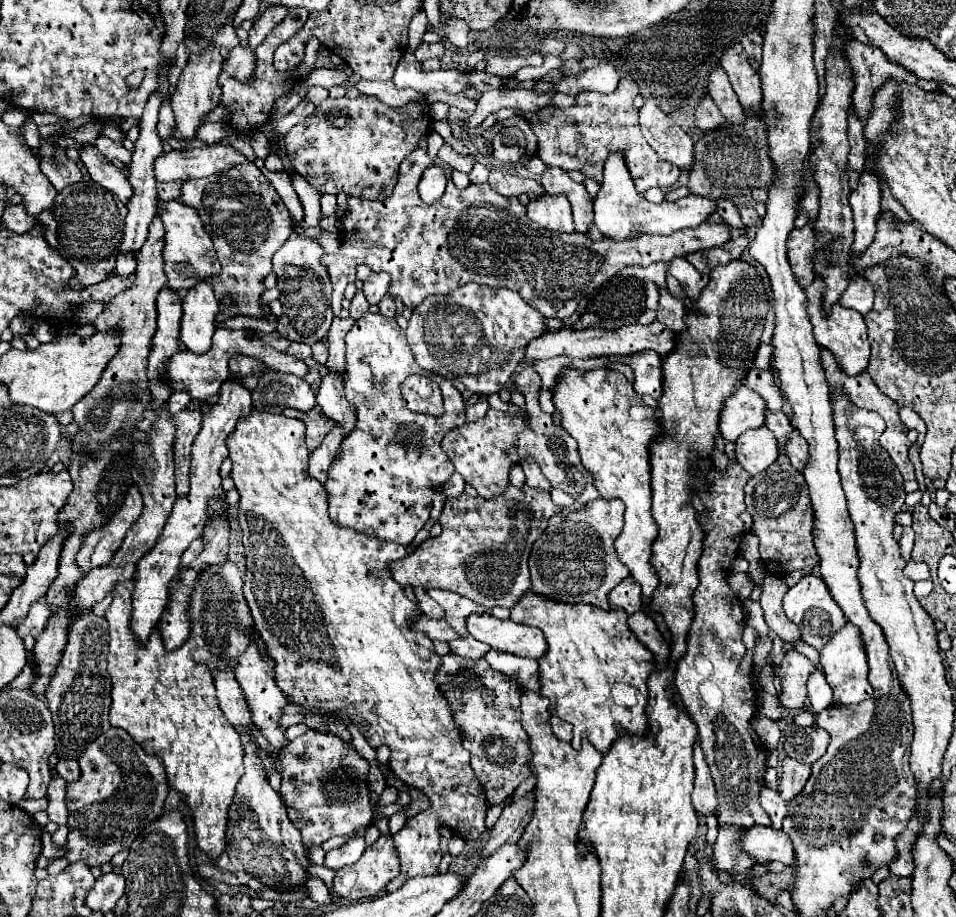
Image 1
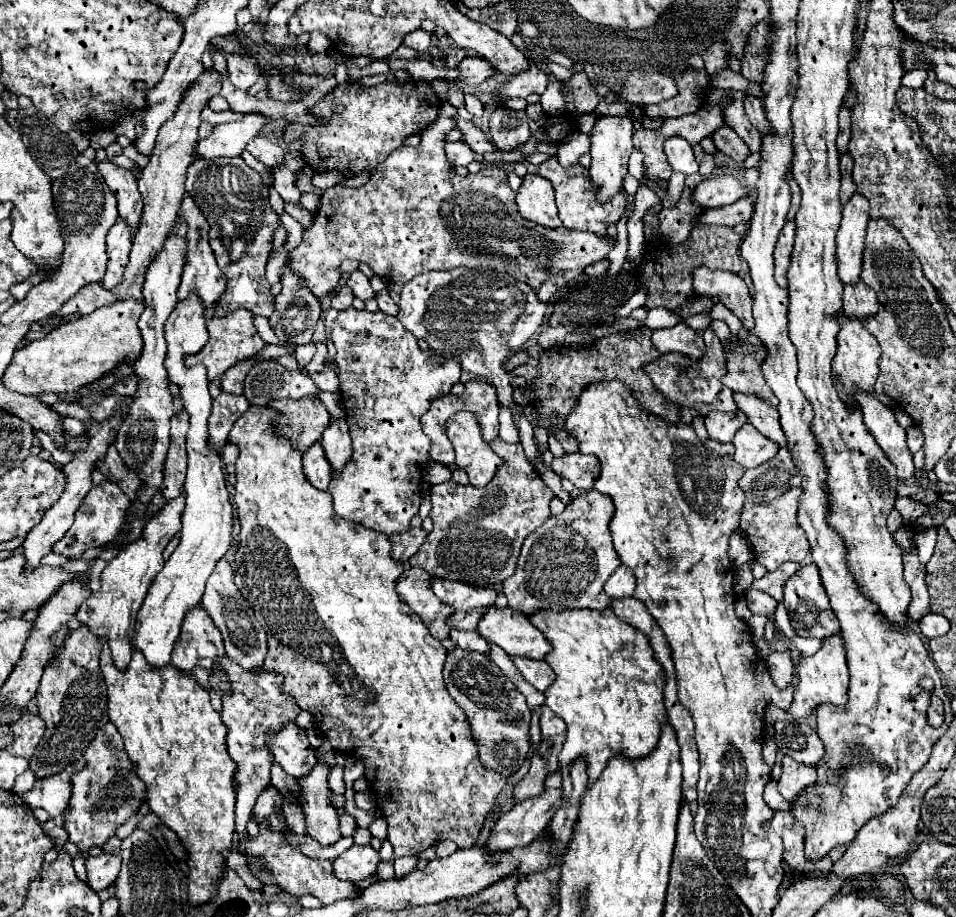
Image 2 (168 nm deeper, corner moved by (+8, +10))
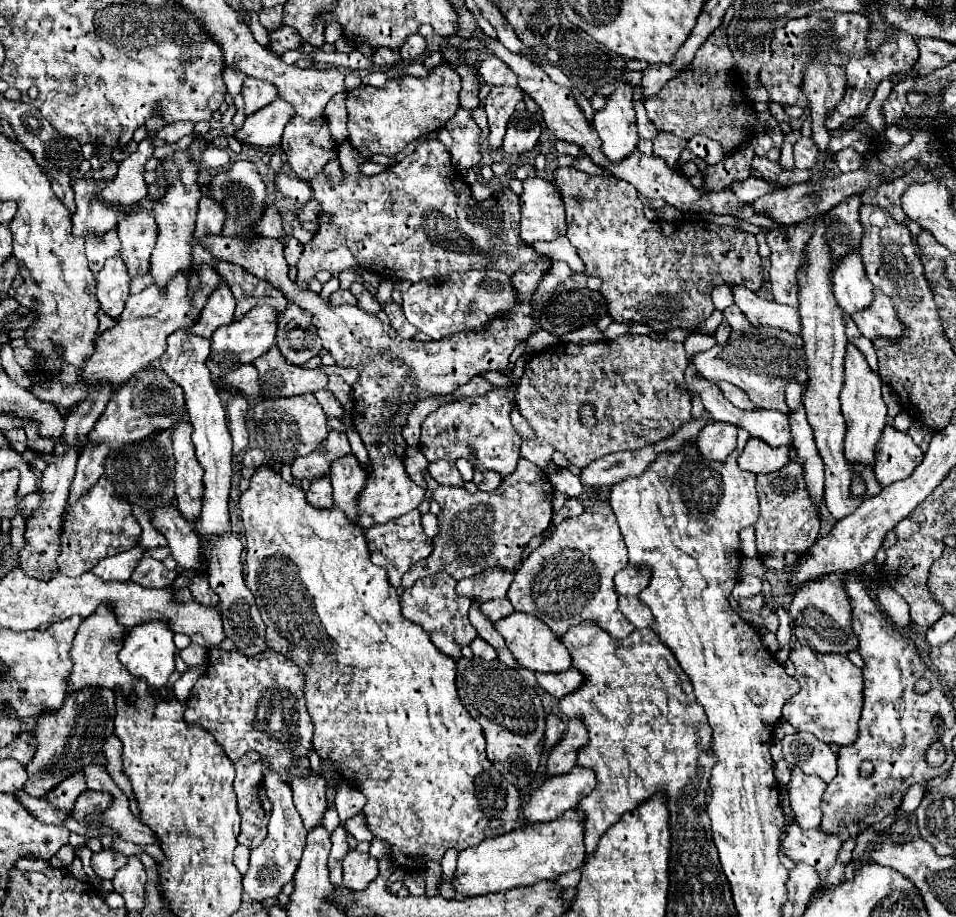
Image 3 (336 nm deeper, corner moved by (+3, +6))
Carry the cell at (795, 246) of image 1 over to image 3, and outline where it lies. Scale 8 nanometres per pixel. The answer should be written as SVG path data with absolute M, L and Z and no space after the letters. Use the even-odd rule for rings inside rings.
M811 225L783 227L777 233L767 233L771 247L771 291L777 303L799 307L799 281L797 271L805 265L805 249L813 235Z

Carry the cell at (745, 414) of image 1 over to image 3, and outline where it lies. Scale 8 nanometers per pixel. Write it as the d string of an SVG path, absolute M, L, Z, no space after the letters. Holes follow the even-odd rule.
M709 423L705 429L701 429L697 437L697 449L701 457L709 461L725 461L727 455L735 449L737 439L737 427L725 425L725 423Z

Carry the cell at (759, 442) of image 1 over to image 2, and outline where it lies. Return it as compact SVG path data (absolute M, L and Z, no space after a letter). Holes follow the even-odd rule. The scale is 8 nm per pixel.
M744 423L736 431L732 443L736 447L734 459L746 469L762 465L764 461L772 459L778 451L778 445L772 445L772 441L768 441L762 433L758 433L750 423Z

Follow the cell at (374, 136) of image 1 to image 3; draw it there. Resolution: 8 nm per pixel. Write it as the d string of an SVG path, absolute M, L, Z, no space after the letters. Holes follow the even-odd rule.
M439 63L429 71L427 77L399 77L387 81L381 89L361 85L349 91L347 127L351 145L365 157L371 157L373 153L397 155L411 141L445 127L445 123L459 109L459 89L459 75L447 63Z

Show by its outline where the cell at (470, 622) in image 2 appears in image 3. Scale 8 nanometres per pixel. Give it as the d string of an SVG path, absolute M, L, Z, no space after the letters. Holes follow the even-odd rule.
M501 597L501 599L491 599L491 601L485 601L481 605L481 611L489 615L491 621L499 621L503 617L507 617L509 613L513 613L513 605L509 603L507 597Z

